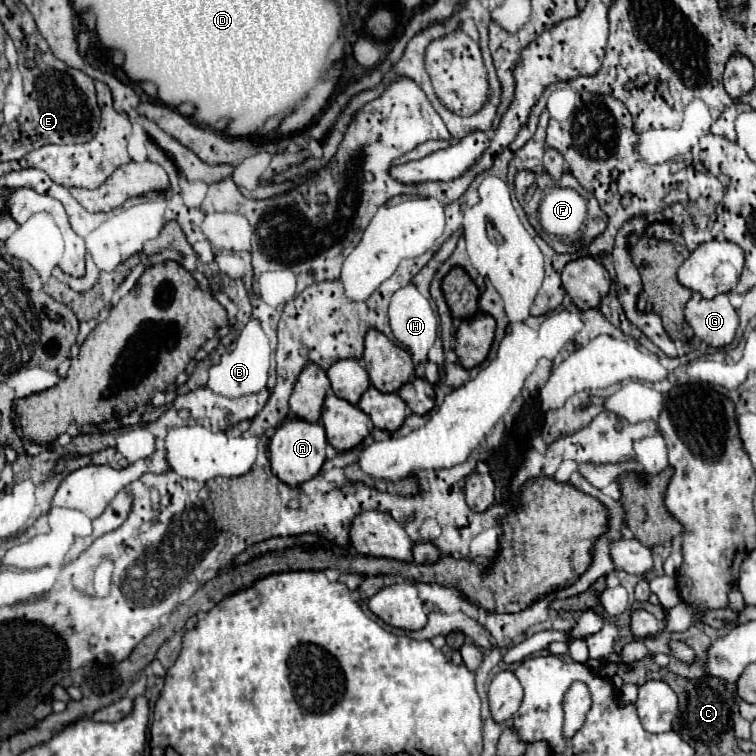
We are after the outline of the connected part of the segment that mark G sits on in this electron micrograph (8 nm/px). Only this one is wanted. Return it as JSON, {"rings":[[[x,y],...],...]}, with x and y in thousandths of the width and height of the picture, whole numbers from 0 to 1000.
{"rings":[[[919,386],[906,405],[906,423],[925,450],[946,460],[967,455],[978,431],[978,418],[964,402],[962,389],[935,397]]]}

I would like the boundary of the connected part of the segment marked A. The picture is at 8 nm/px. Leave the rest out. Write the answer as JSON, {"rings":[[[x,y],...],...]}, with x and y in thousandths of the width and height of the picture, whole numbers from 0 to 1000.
{"rings":[[[380,553],[369,566],[364,566],[361,579],[356,582],[356,608],[358,622],[366,627],[369,635],[374,635],[382,643],[396,643],[414,630],[422,627],[427,611],[430,611],[430,566],[427,561],[411,561],[398,553]]]}

